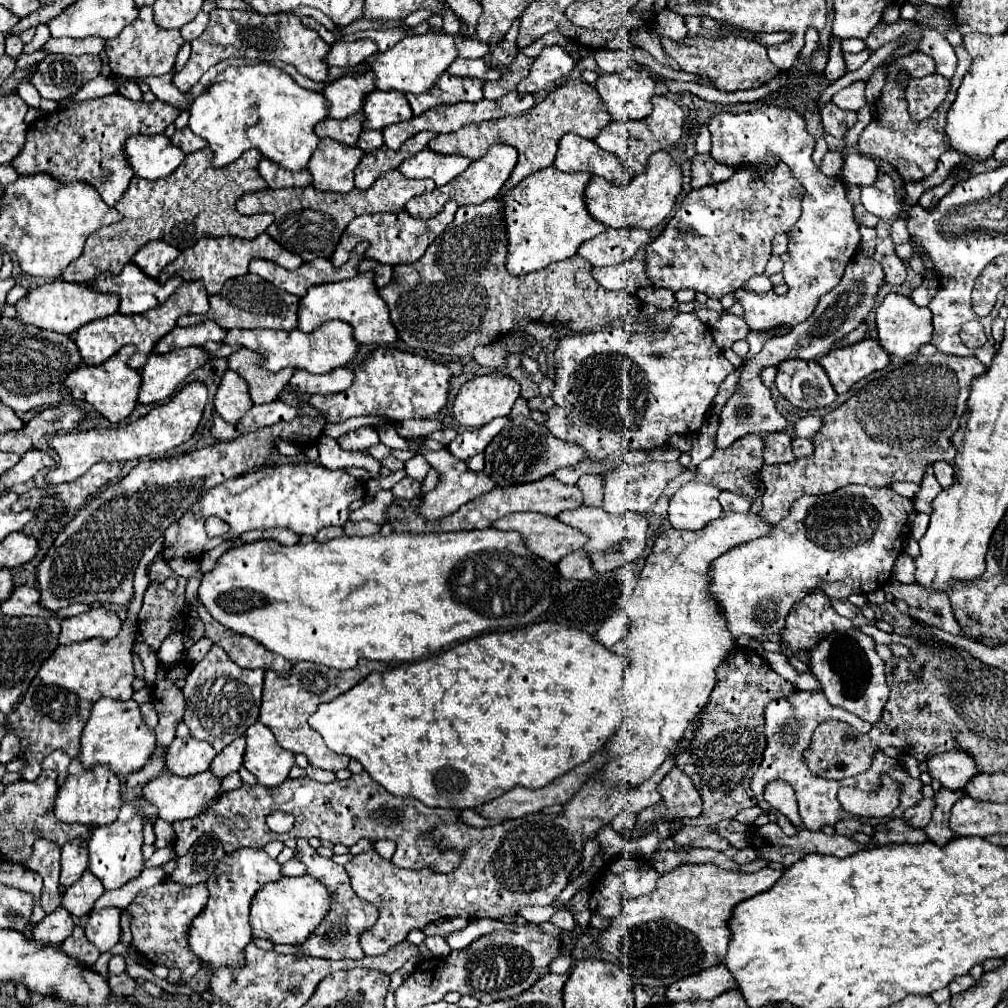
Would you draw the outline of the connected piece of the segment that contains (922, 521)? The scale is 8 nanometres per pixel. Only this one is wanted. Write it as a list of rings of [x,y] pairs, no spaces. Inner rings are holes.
[[[917,513],[913,525],[911,525],[911,537],[915,541],[919,541],[923,535],[925,535],[925,529],[929,525],[929,515],[923,515],[923,513]]]

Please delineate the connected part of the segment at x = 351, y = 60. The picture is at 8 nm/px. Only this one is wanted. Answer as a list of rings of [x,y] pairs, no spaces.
[[[357,39],[357,41],[337,41],[331,45],[327,55],[329,65],[345,67],[345,65],[359,65],[367,57],[377,53],[377,43],[371,39]]]

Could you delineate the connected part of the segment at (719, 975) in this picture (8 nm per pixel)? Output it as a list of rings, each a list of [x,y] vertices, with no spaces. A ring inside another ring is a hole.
[[[725,965],[707,969],[693,977],[685,977],[667,989],[667,1001],[695,1001],[695,999],[713,999],[725,991],[737,989],[737,981]]]

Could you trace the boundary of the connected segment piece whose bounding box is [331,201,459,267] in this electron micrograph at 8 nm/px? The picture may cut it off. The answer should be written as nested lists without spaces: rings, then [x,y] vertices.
[[[447,201],[445,207],[443,207],[435,217],[431,217],[431,219],[427,219],[427,221],[423,221],[423,219],[413,219],[407,211],[355,217],[355,219],[347,225],[347,229],[345,229],[345,233],[343,233],[343,237],[341,237],[341,241],[339,241],[337,249],[335,249],[335,253],[333,253],[333,257],[331,257],[331,263],[333,263],[333,267],[345,265],[347,259],[349,259],[351,249],[353,249],[357,243],[363,243],[363,241],[369,243],[369,249],[367,249],[367,257],[369,257],[369,259],[375,259],[375,261],[387,263],[387,265],[413,263],[413,261],[417,261],[417,259],[421,259],[421,257],[425,255],[425,251],[427,251],[427,247],[433,243],[433,239],[453,221],[453,215],[455,215],[457,207],[459,207],[457,203]]]

